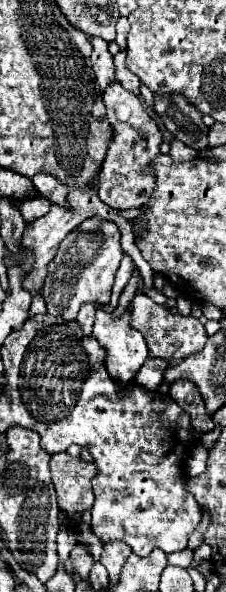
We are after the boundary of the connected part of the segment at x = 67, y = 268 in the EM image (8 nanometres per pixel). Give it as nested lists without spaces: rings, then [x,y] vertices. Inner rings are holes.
[[[91,217],[85,219],[61,241],[41,289],[41,295],[47,305],[47,315],[61,317],[63,321],[73,321],[83,303],[109,303],[113,277],[123,259],[119,237],[121,233],[113,221]]]

